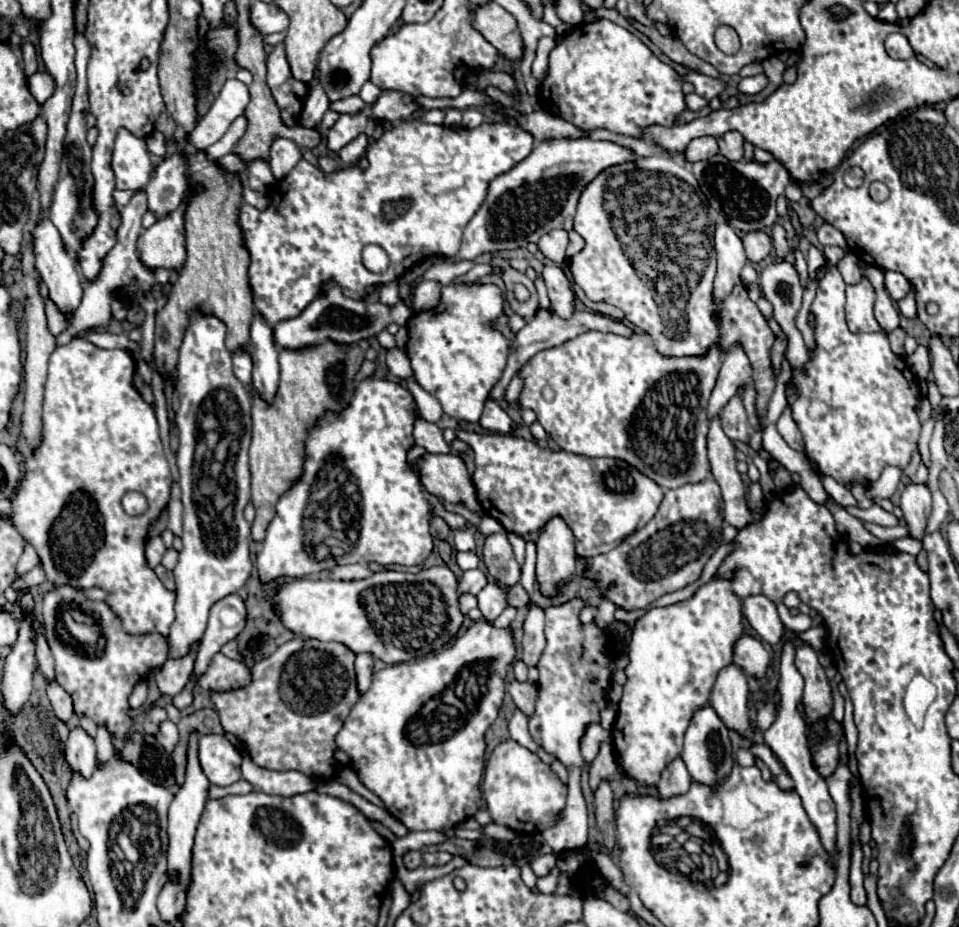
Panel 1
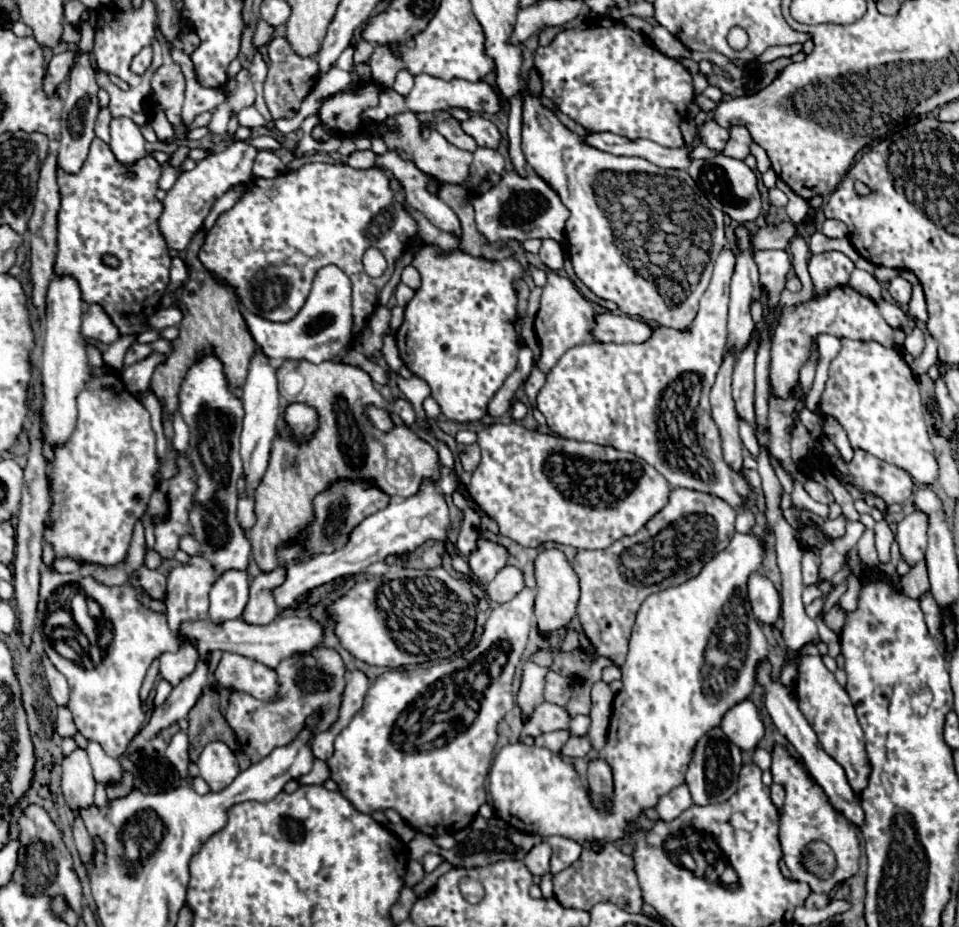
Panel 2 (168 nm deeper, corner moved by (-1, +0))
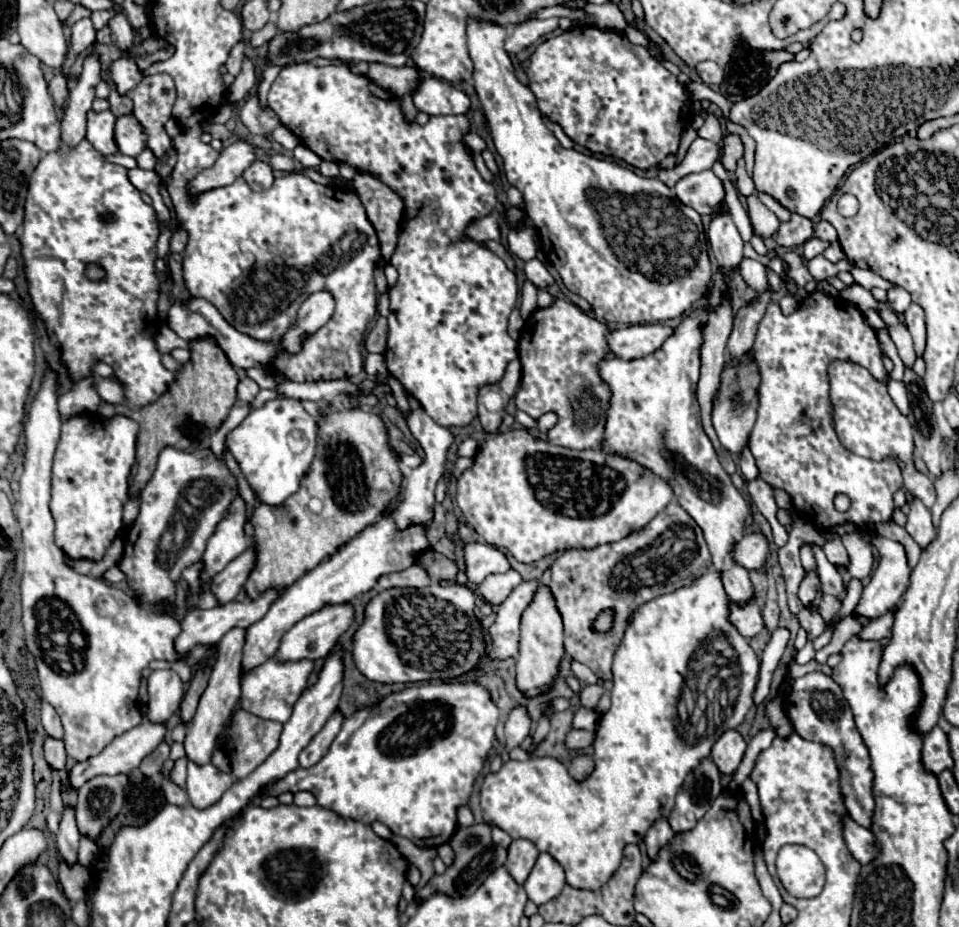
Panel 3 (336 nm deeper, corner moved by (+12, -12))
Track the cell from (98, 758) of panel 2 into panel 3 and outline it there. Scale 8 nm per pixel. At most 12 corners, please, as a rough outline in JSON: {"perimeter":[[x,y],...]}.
{"perimeter":[[127,775],[79,789],[79,833],[97,841],[125,801]]}

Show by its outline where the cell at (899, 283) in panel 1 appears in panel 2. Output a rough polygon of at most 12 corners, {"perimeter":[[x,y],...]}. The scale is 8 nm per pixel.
{"perimeter":[[898,275],[888,293],[900,307],[910,301],[910,283]]}

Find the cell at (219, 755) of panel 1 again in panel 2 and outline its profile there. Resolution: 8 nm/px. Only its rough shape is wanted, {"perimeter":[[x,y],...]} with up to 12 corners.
{"perimeter":[[210,741],[198,759],[200,777],[222,791],[240,773],[230,747]]}

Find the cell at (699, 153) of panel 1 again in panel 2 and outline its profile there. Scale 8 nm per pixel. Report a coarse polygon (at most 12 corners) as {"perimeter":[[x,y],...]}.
{"perimeter":[[716,121],[698,129],[700,141],[714,151],[722,151],[728,129]]}

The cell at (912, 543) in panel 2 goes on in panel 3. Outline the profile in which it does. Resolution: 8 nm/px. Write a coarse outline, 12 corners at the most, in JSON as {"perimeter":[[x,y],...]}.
{"perimeter":[[875,535],[881,553],[853,613],[877,619],[891,611],[909,583],[901,543]]}

